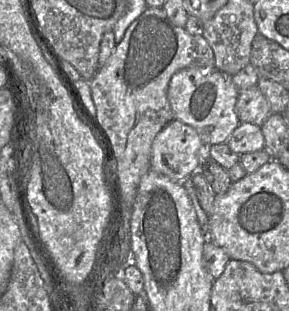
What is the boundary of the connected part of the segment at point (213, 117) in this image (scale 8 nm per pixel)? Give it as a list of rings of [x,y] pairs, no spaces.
[[[185,68],[174,73],[167,89],[167,98],[174,119],[193,127],[206,147],[226,143],[238,127],[236,113],[238,89],[232,76],[213,68]]]

